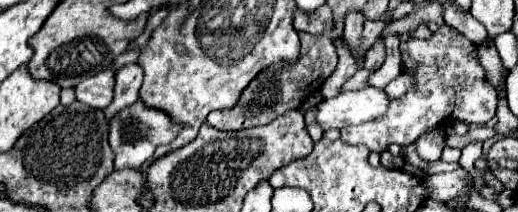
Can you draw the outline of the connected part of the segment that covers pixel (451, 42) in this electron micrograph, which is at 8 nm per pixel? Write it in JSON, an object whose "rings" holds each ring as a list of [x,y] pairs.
{"rings":[[[444,22],[430,40],[410,38],[400,46],[400,50],[404,58],[404,70],[412,70],[416,66],[416,88],[412,88],[406,96],[392,100],[388,114],[372,122],[346,126],[340,130],[340,138],[346,144],[364,144],[374,152],[384,152],[394,142],[400,146],[412,144],[430,126],[452,120],[464,120],[466,124],[486,124],[496,114],[498,94],[486,80],[484,68],[476,58],[476,46],[460,34],[456,36],[452,26]]]}

